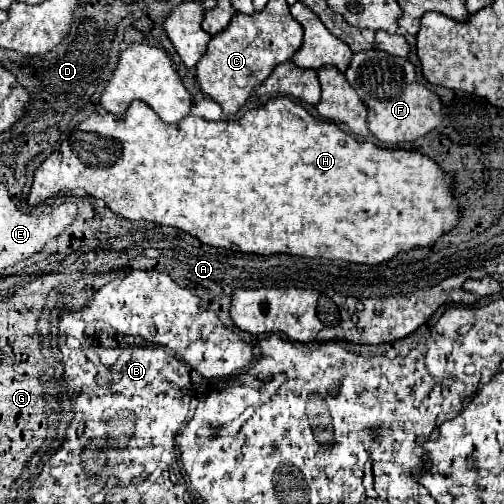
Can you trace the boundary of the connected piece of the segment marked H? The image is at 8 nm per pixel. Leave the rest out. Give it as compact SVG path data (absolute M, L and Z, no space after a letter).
M276 96L270 98L264 106L248 110L238 120L220 120L220 122L208 122L196 116L186 116L178 124L166 124L156 116L152 108L144 102L132 102L128 108L128 114L124 118L114 114L92 114L88 120L84 120L78 128L72 130L70 138L60 144L60 148L46 158L46 162L36 170L34 184L28 196L30 206L40 206L54 194L62 190L76 190L82 188L88 196L100 198L112 212L120 214L128 220L146 220L154 224L174 226L190 236L198 238L200 242L216 248L228 248L238 252L252 252L260 256L270 254L294 254L294 256L306 256L306 258L326 258L326 260L346 260L352 264L382 264L386 260L392 260L400 252L410 252L414 248L432 246L442 234L450 232L462 218L460 206L454 198L454 180L428 156L418 154L414 150L386 150L378 148L372 142L360 142L354 136L340 130L334 122L318 120L310 116L300 104L292 102L288 96Z

